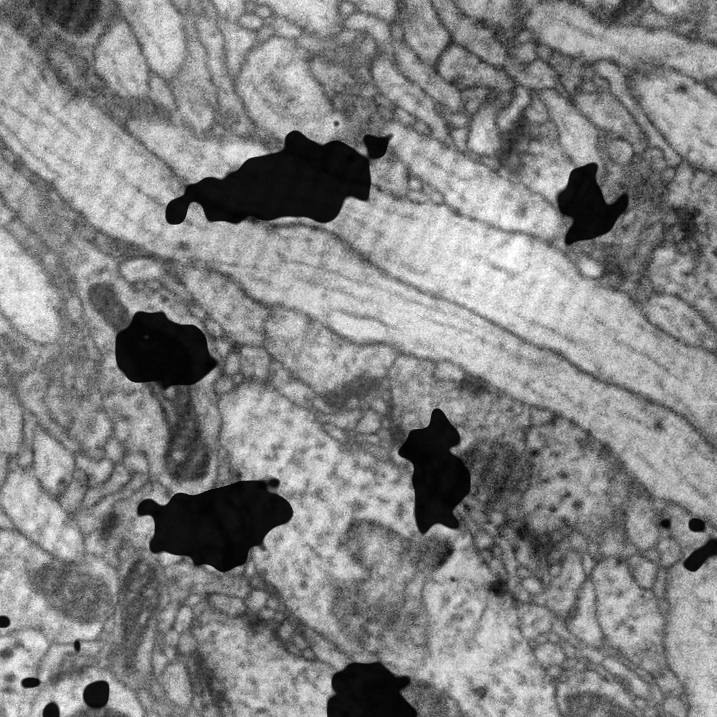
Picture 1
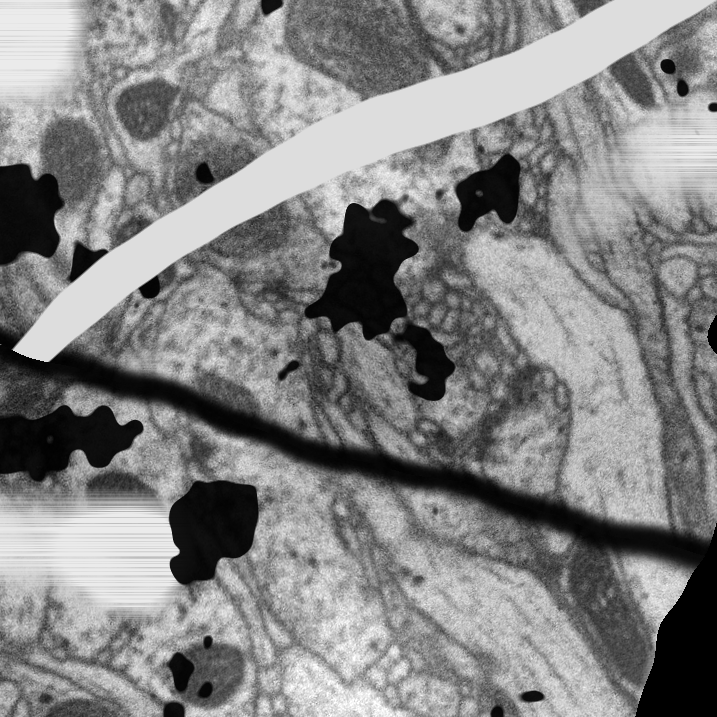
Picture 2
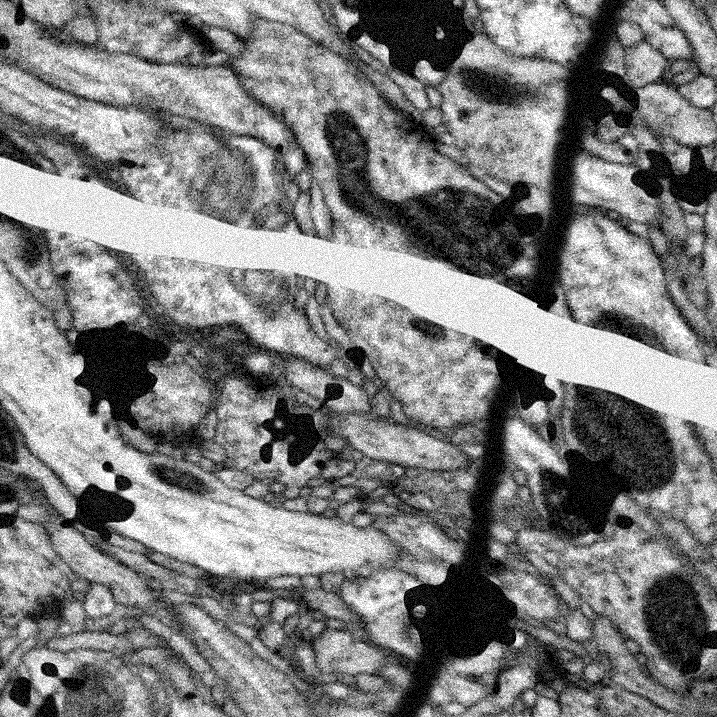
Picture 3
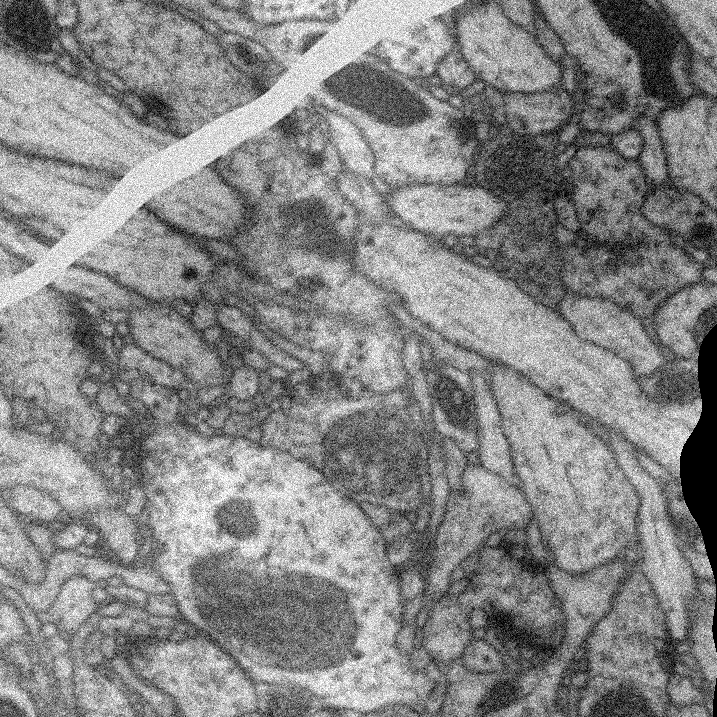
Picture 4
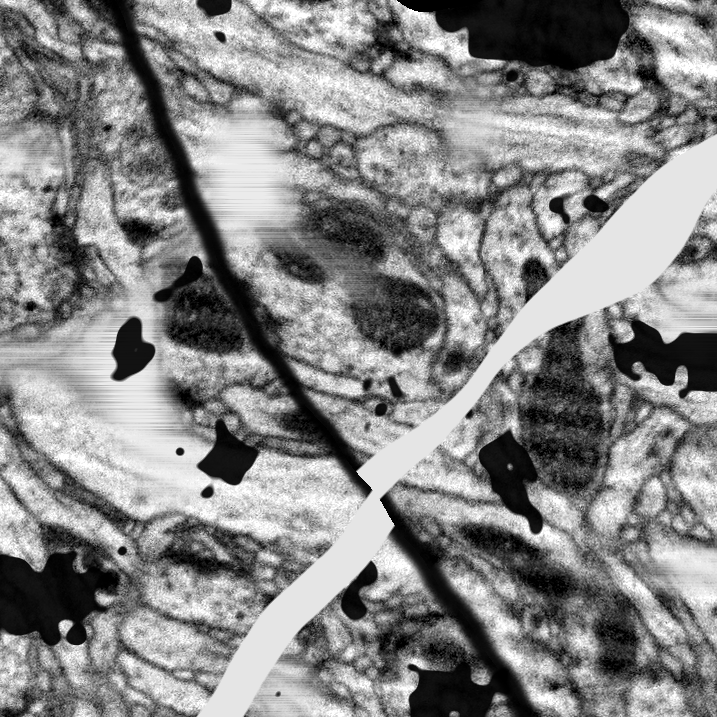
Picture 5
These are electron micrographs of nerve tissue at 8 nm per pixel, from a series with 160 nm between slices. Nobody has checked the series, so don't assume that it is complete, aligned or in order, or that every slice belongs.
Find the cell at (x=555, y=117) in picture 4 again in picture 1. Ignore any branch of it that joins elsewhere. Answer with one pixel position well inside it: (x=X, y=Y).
(x=603, y=110)

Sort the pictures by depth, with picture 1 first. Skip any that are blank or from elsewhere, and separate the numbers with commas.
1, 4, 2, 3, 5

